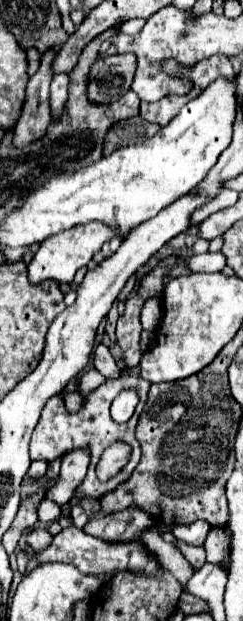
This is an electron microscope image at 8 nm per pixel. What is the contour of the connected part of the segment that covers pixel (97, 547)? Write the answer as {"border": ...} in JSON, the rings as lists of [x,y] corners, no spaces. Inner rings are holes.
{"border":[[[69,524],[63,528],[51,542],[49,550],[43,550],[41,554],[33,556],[37,564],[45,562],[67,562],[73,564],[81,570],[81,574],[107,574],[107,572],[123,572],[123,570],[133,570],[133,572],[145,572],[145,574],[155,574],[157,572],[157,562],[149,558],[149,552],[141,544],[111,544],[105,540],[99,540],[95,536],[85,534],[83,530],[77,530],[74,524]]]}

